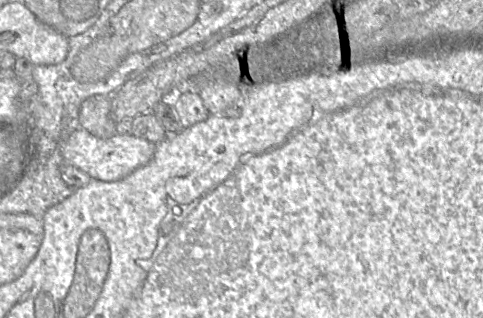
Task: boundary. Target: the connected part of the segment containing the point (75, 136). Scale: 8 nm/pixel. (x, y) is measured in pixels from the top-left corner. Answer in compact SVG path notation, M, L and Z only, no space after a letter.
M83 128L74 130L62 139L62 156L72 166L87 173L92 179L104 182L122 180L136 169L146 165L153 157L156 143L132 134L115 135L108 139L98 138Z

